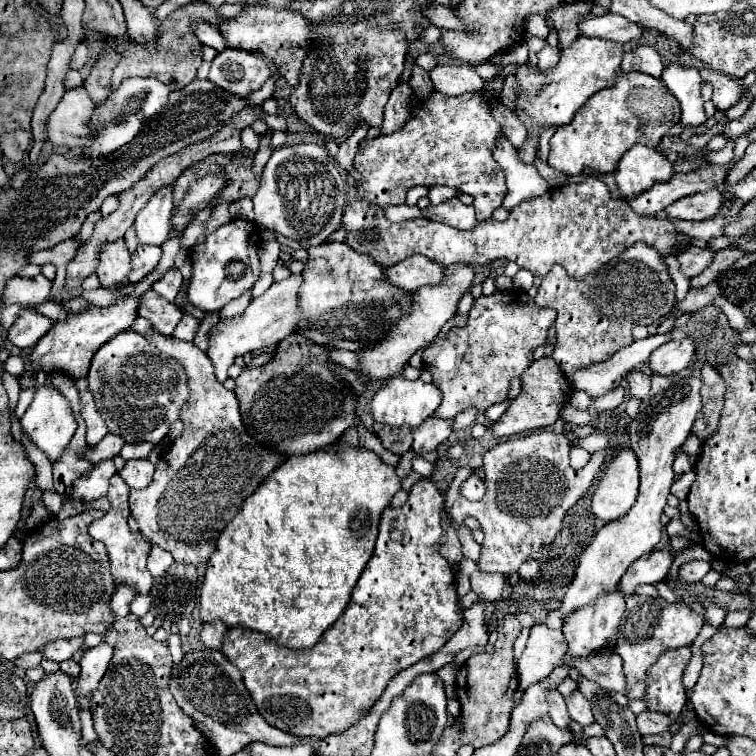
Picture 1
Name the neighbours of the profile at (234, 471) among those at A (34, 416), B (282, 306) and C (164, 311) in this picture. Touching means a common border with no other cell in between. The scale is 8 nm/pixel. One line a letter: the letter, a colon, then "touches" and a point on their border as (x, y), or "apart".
A: apart
B: touches (213, 368)
C: touches (162, 332)

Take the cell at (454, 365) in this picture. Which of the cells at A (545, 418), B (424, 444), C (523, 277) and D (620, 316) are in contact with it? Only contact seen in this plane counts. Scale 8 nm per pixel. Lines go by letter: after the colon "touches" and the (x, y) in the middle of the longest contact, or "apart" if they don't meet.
A: touches (526, 367)
B: touches (443, 417)
C: touches (520, 289)
D: touches (547, 306)

